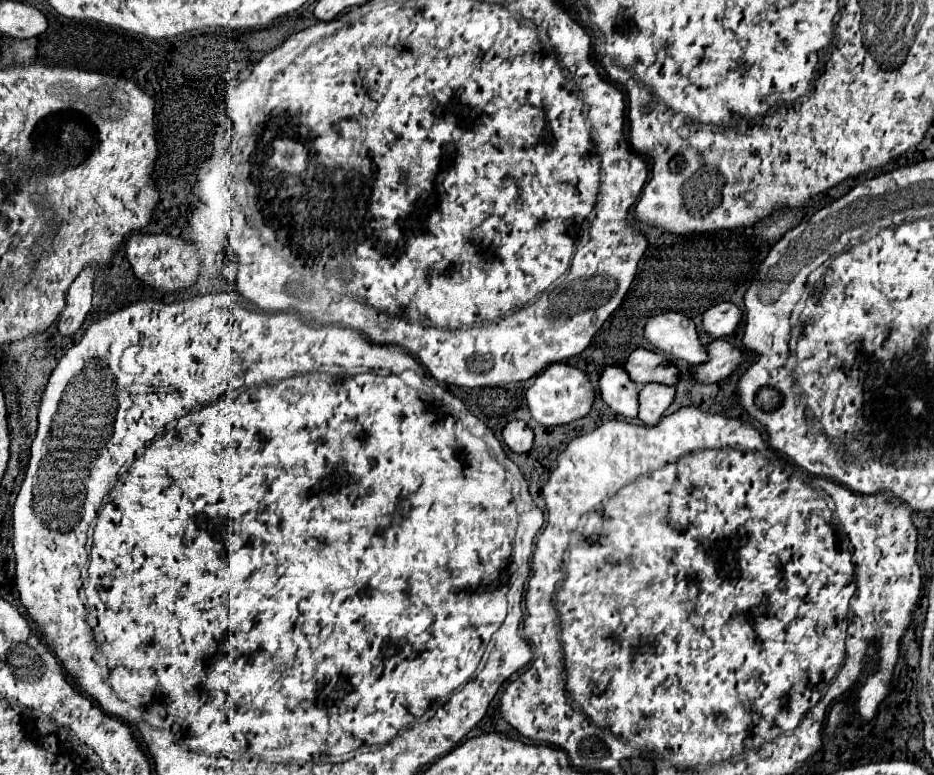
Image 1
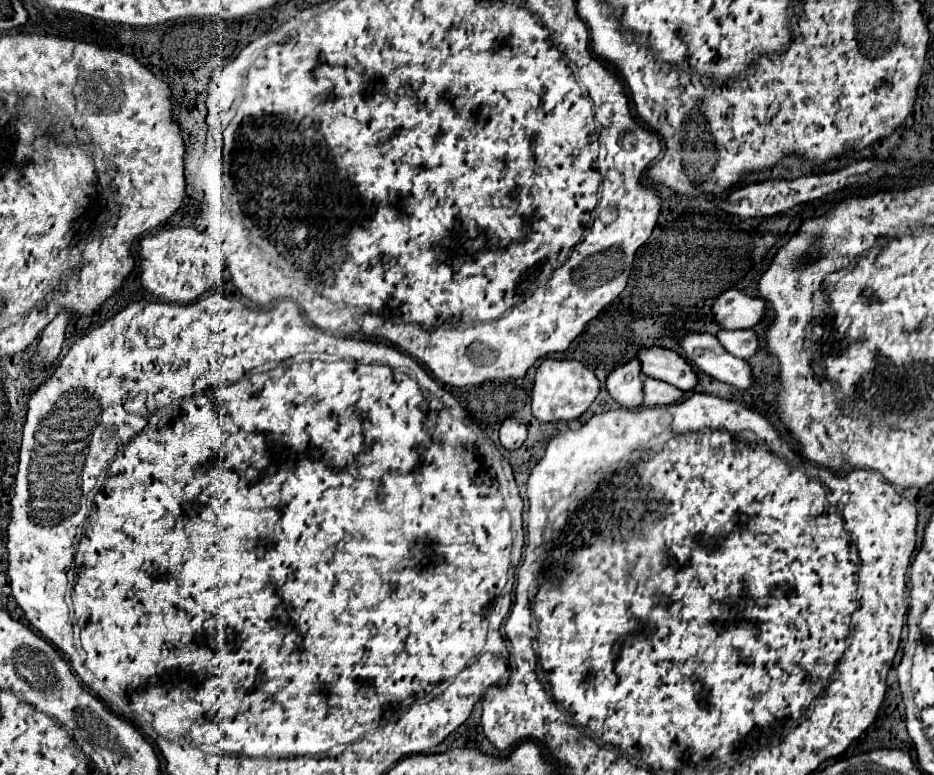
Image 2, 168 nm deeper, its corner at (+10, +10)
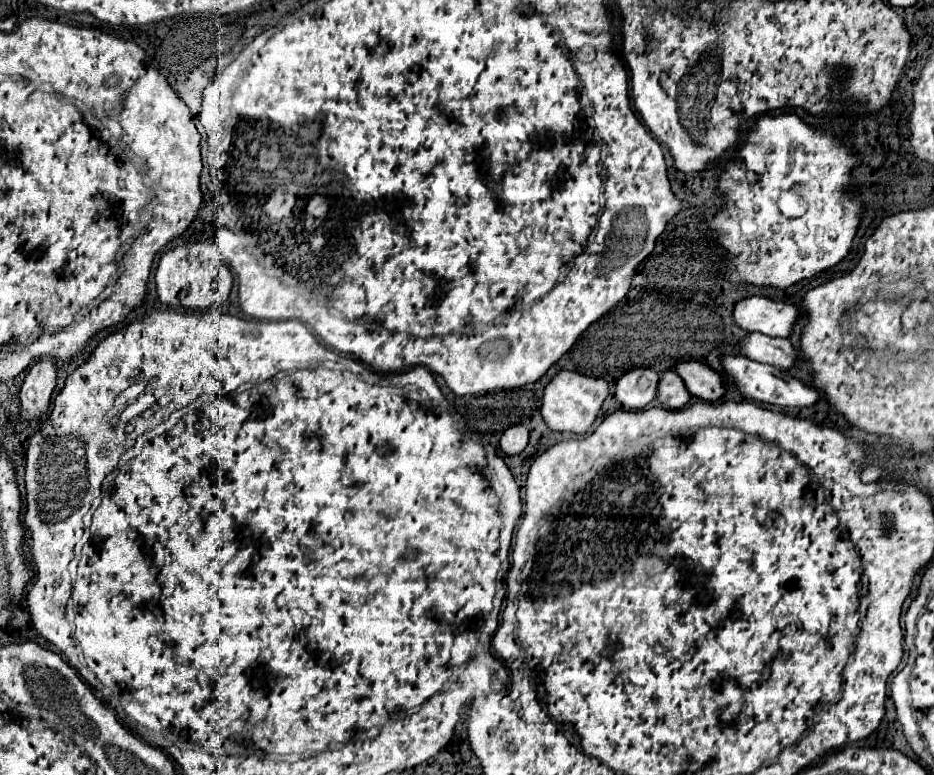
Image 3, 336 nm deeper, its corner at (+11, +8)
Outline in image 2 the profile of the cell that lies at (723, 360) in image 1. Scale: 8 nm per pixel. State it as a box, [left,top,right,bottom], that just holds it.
[718,329,758,359]

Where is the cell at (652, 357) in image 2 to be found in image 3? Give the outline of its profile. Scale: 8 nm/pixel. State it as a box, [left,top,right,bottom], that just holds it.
[673,361,725,401]

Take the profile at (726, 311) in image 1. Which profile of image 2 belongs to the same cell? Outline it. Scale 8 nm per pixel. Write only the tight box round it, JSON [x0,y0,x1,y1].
[712,289,766,329]

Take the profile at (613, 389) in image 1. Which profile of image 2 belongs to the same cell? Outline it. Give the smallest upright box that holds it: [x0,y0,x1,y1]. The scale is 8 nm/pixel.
[606,359,644,409]

